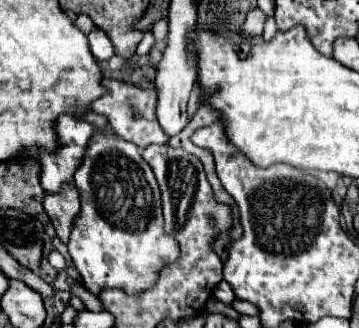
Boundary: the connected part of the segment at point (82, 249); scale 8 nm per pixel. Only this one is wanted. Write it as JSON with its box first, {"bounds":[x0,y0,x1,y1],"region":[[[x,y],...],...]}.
{"bounds":[68,129,180,295],"region":[[[98,129],[98,133],[92,137],[86,157],[82,165],[78,167],[74,175],[74,183],[80,191],[80,217],[74,223],[68,251],[74,259],[76,269],[82,275],[84,287],[92,295],[100,295],[102,289],[122,289],[124,293],[136,295],[146,289],[150,289],[160,269],[180,257],[180,249],[174,241],[174,237],[168,237],[164,233],[164,217],[162,217],[162,201],[160,201],[160,189],[156,183],[156,177],[150,169],[150,165],[142,159],[140,149],[114,135],[110,129]]]}

